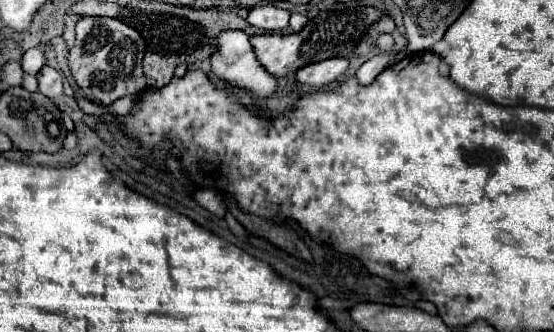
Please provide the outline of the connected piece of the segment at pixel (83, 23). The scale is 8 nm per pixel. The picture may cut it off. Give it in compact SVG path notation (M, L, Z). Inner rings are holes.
M81 17L77 21L77 41L67 55L67 65L87 99L111 105L119 97L137 95L147 87L141 67L143 53L145 41L129 25L111 17Z

